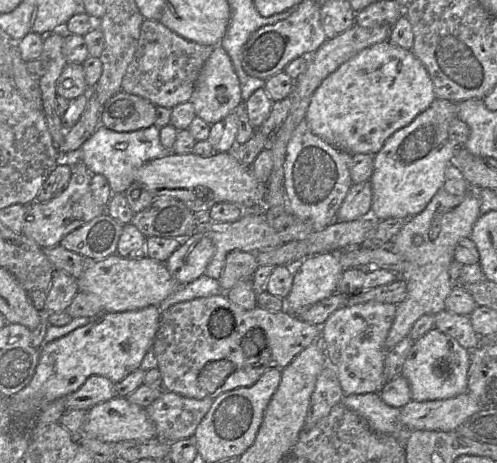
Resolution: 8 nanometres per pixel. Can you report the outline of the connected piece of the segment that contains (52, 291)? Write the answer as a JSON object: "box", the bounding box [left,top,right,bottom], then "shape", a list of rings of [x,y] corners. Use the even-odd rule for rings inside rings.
{"box":[44,270,79,313],"shape":[[[54,270],[44,311],[58,313],[65,311],[79,292],[77,279],[65,272]]]}

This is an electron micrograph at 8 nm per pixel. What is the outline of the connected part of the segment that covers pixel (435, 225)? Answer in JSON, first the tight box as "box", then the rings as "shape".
{"box":[385,187,480,351],"shape":[[[469,187],[469,192],[463,195],[452,195],[441,188],[431,199],[428,205],[419,214],[411,217],[407,224],[392,239],[389,247],[405,259],[405,270],[399,278],[406,282],[407,295],[397,304],[396,315],[387,335],[385,346],[390,351],[394,346],[409,335],[414,323],[423,315],[435,315],[445,310],[445,299],[453,288],[453,281],[449,276],[449,266],[454,260],[457,243],[470,237],[473,226],[479,217],[480,198],[478,189]]]}

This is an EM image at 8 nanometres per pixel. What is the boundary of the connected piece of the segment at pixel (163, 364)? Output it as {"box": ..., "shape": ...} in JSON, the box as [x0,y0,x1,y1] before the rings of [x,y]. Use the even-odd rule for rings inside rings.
{"box":[151,293,321,400],"shape":[[[226,293],[220,294],[220,295],[213,295],[209,297],[204,298],[197,298],[191,301],[182,302],[179,304],[176,304],[169,309],[161,312],[160,314],[160,321],[158,325],[158,329],[154,338],[154,342],[151,348],[151,351],[153,352],[159,370],[162,378],[162,389],[167,392],[174,392],[176,394],[179,394],[186,398],[192,398],[192,399],[204,399],[206,397],[209,397],[213,400],[215,400],[220,395],[229,392],[231,390],[237,389],[237,388],[243,388],[243,387],[249,387],[253,384],[255,384],[259,378],[268,370],[270,369],[284,369],[287,367],[305,348],[310,346],[314,342],[321,341],[321,327],[318,327],[313,324],[309,324],[306,322],[301,321],[298,317],[290,314],[288,311],[281,311],[281,312],[270,312],[266,311],[260,307],[255,307],[252,310],[245,310],[235,304],[233,304],[227,297]],[[220,360],[227,360],[230,361],[234,365],[234,371],[231,373],[228,378],[225,380],[225,382],[212,394],[209,394],[205,390],[203,390],[198,385],[198,376],[201,372],[201,370],[210,362],[214,361],[220,361]]]}

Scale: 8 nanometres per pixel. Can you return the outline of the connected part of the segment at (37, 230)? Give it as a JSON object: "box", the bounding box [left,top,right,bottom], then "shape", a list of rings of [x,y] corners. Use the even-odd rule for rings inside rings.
{"box":[22,160,106,249],"shape":[[[80,160],[73,167],[71,178],[61,194],[46,203],[33,202],[27,206],[22,234],[36,242],[42,249],[59,245],[72,231],[82,227],[95,217],[106,213],[106,206],[100,205],[91,190],[92,174]]]}

